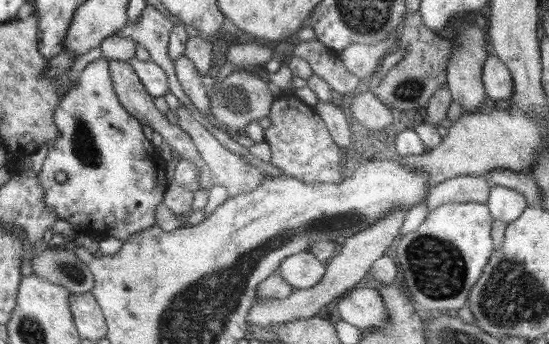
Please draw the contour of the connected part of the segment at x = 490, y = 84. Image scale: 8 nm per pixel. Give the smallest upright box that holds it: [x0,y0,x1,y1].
[482,55,513,99]

